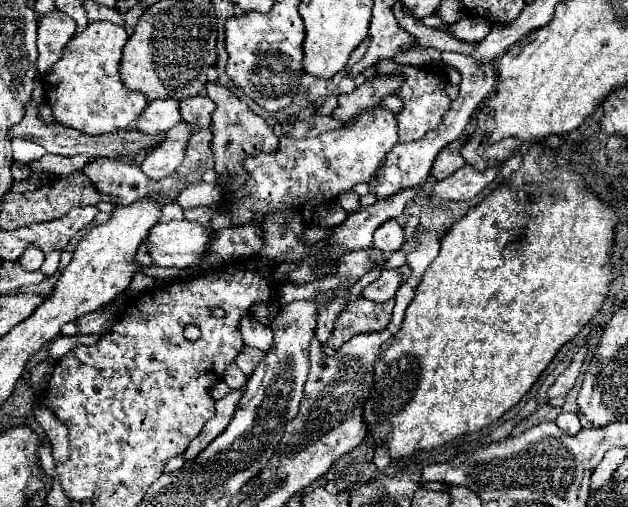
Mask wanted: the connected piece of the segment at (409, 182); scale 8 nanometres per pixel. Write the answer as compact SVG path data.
M442 52L442 62L444 64L450 64L450 66L456 66L458 72L462 74L460 94L458 94L456 100L450 102L450 110L446 112L446 116L442 118L442 124L436 130L430 130L430 134L426 134L418 142L396 144L390 150L390 154L386 154L386 164L382 162L382 166L376 172L376 178L372 180L372 192L376 194L376 200L386 200L386 198L394 196L400 190L414 188L425 183L430 174L436 154L446 145L454 142L454 140L458 140L466 132L466 126L470 124L474 112L478 110L478 104L482 102L482 98L486 98L490 94L490 90L494 90L496 74L492 70L492 64L478 66L478 64L474 64L472 58L460 56L456 52Z

